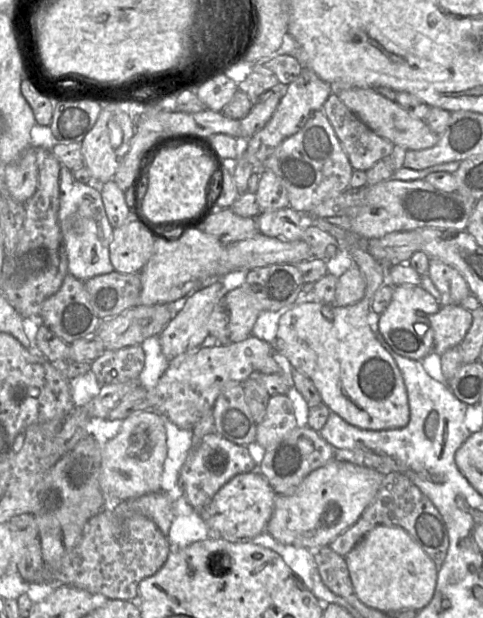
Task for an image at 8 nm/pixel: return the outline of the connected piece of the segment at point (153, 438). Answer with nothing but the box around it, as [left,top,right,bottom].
[99,410,167,508]

